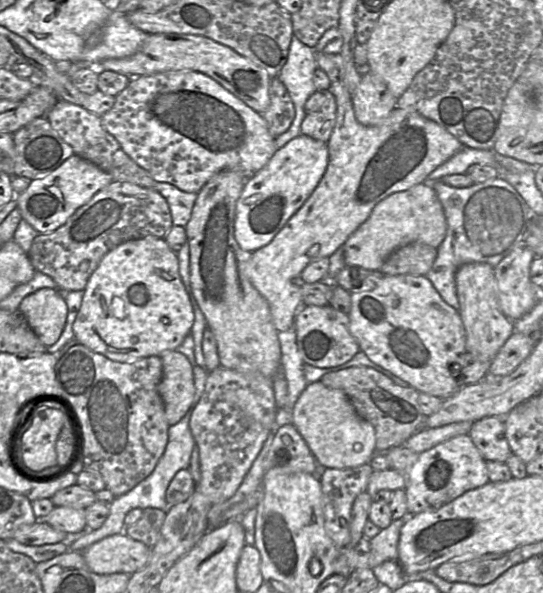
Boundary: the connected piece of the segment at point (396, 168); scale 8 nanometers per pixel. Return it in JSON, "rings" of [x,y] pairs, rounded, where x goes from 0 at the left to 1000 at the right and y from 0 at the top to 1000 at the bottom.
{"rings":[[[580,88],[584,113],[593,116],[608,137],[606,153],[619,169],[619,206],[602,239],[604,278],[600,288],[560,344],[532,368],[497,410],[468,423],[455,447],[455,467],[471,489],[495,513],[506,553],[529,558],[543,551],[543,533],[558,514],[552,465],[571,444],[608,433],[643,398],[680,366],[689,347],[713,331],[750,320],[766,310],[785,307],[786,297],[816,277],[855,245],[803,206],[777,196],[761,182],[726,182],[700,207],[670,212],[652,192],[646,159],[635,145],[635,111],[622,91]]]}

